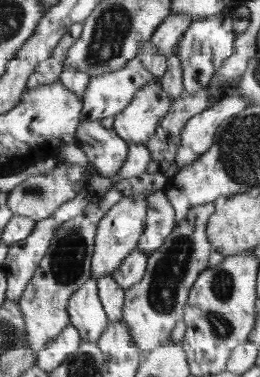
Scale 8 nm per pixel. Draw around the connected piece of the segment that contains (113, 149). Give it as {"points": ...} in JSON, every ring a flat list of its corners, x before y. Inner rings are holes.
{"points":[[81,122,77,143,87,153,91,170,106,177,115,177,129,154,129,143,116,133,115,128,105,128,100,122]]}

